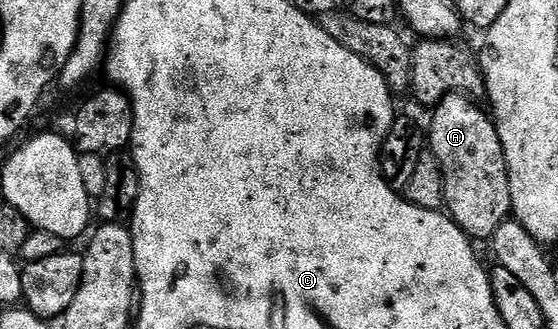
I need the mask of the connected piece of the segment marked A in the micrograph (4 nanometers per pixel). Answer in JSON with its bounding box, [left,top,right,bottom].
[428,92,511,241]

